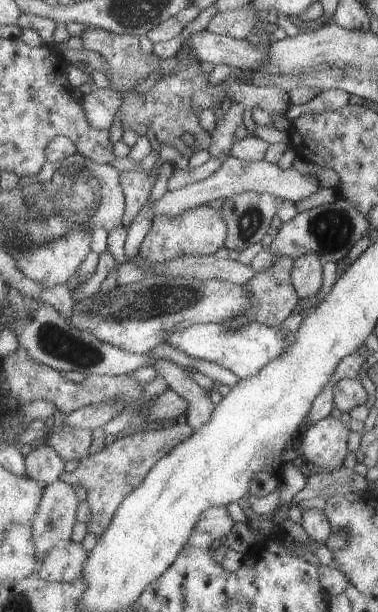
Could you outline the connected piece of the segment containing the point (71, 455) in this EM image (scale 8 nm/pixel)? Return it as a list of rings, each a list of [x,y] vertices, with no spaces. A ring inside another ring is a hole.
[[[84,429],[73,433],[50,433],[45,440],[54,447],[66,462],[78,460],[81,462],[90,456],[90,447],[94,441],[94,431]]]

